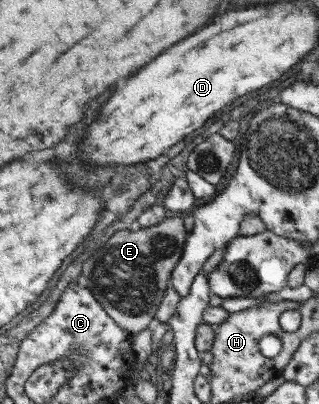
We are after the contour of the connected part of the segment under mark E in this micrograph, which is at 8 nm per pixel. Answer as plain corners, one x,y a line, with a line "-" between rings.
180,215
137,231
118,230
79,267
79,274
88,279
87,288
93,290
110,317
136,336
156,319
189,233

